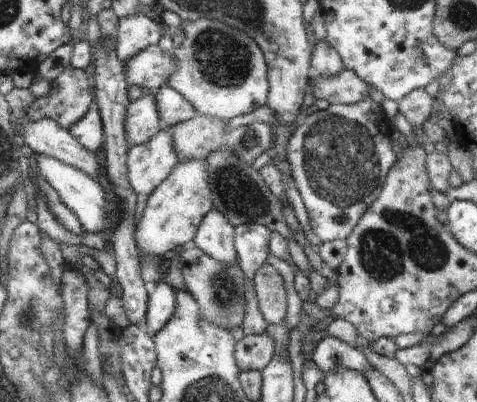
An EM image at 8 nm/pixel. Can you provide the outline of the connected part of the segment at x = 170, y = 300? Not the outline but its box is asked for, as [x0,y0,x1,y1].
[147,281,177,337]

